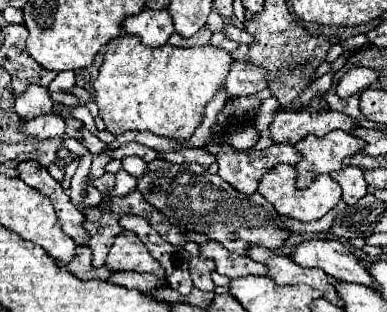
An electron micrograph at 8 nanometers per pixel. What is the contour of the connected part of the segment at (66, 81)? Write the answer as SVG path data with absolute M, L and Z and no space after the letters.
M60 72L60 74L56 74L54 82L48 86L48 92L64 92L64 90L72 88L74 86L74 78L76 78L74 72Z

